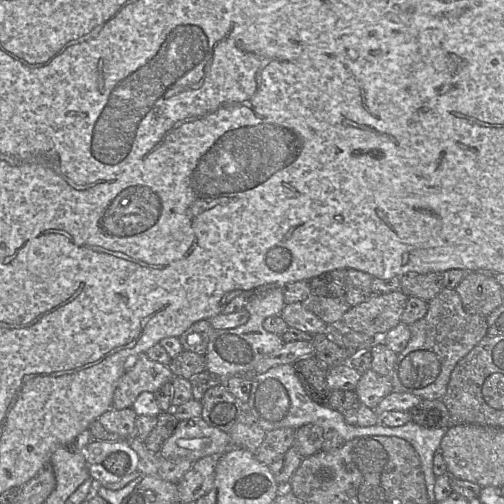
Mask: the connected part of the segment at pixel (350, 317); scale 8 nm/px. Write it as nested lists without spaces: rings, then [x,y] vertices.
[[[402,291],[372,294],[367,301],[350,307],[343,315],[340,327],[372,337],[382,337],[401,323],[408,296]]]

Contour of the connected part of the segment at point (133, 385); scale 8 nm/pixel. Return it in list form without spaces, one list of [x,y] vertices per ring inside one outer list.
[[[140,353],[131,362],[115,386],[111,409],[130,408],[142,392],[156,392],[175,376],[168,366]]]

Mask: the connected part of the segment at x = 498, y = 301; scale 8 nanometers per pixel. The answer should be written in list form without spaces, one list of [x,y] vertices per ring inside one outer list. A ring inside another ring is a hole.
[[[466,272],[454,288],[468,313],[486,317],[503,305],[503,288],[494,275],[486,272]]]

